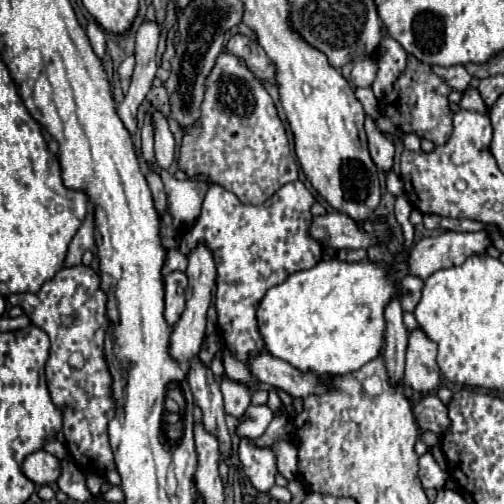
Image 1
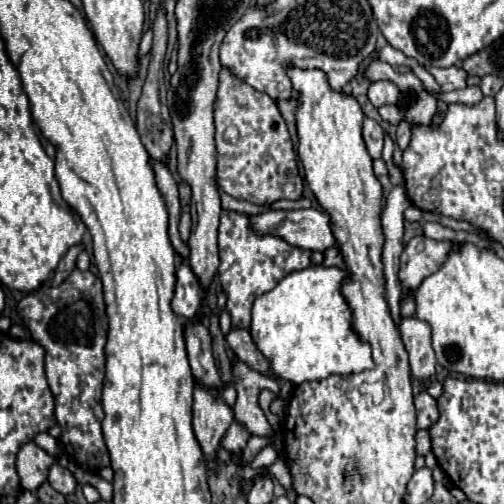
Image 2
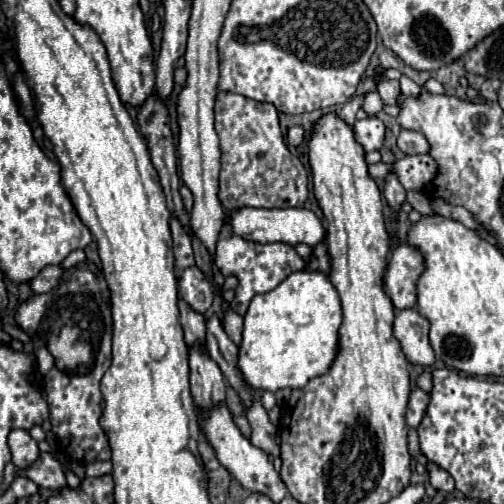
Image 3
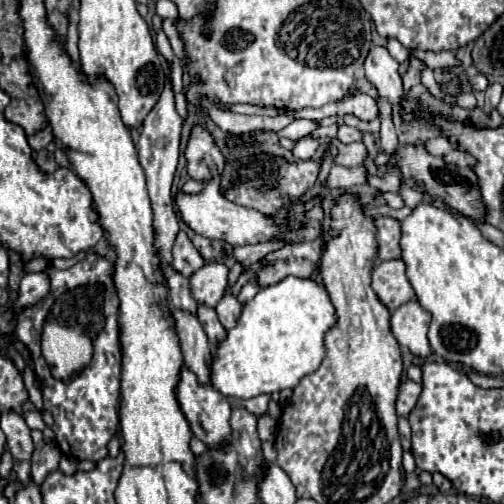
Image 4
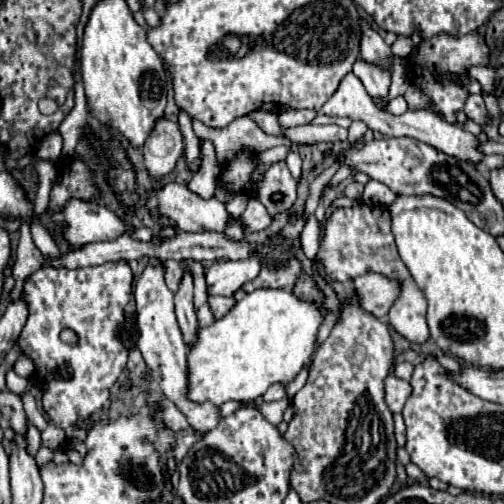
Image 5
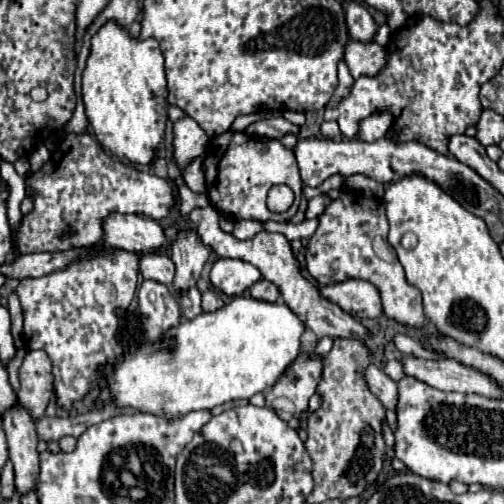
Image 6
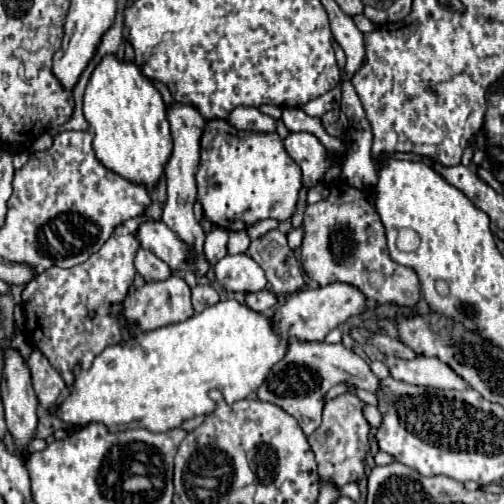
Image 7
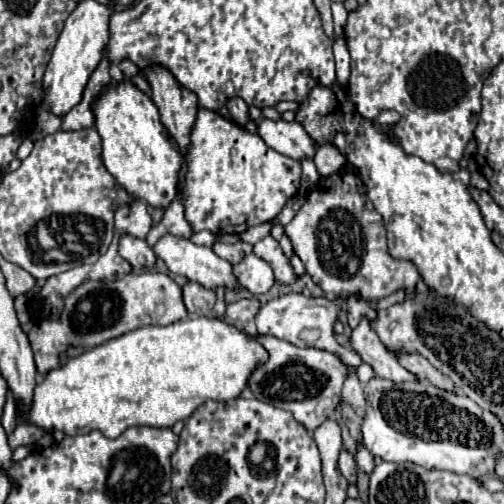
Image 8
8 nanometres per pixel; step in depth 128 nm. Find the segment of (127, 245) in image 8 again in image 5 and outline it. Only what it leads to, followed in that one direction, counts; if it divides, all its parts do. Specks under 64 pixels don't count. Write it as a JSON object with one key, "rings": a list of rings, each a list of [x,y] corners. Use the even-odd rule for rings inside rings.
{"rings":[[[166,260],[164,266],[166,266],[166,284],[168,284],[168,288],[172,292],[176,292],[178,284],[180,284],[180,280],[184,276],[184,270],[180,268],[180,264],[176,260]]]}

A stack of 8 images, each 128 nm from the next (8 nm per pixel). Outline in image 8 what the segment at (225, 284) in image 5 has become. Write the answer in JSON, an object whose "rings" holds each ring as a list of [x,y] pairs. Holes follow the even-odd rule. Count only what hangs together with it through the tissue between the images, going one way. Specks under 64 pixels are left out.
{"rings":[[[254,254],[244,256],[244,260],[232,264],[232,274],[236,276],[236,282],[240,284],[240,288],[252,294],[264,294],[276,282],[270,264]]]}

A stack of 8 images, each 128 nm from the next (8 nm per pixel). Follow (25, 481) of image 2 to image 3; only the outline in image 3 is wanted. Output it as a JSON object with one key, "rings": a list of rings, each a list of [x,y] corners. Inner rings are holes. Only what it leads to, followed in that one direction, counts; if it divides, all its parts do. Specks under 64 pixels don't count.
{"rings":[[[12,430],[8,436],[8,446],[12,450],[12,464],[20,470],[32,466],[32,462],[40,456],[36,440],[26,430]]]}

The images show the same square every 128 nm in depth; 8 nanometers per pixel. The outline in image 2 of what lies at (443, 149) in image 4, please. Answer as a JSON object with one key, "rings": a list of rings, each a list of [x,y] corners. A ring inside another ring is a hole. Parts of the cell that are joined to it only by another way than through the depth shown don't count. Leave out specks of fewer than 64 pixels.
{"rings":[[[402,120],[400,124],[398,124],[398,130],[396,130],[396,142],[398,142],[398,146],[404,150],[406,146],[408,146],[408,142],[410,142],[410,124],[406,122],[406,120]]]}

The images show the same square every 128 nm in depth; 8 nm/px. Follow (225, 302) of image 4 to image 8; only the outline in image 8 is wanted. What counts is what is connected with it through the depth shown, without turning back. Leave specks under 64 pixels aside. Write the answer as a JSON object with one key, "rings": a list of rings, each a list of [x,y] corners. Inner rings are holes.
{"rings":[[[188,282],[182,288],[182,296],[184,296],[184,304],[186,304],[188,314],[202,314],[202,316],[212,314],[212,308],[216,304],[214,290],[208,290],[196,282]]]}

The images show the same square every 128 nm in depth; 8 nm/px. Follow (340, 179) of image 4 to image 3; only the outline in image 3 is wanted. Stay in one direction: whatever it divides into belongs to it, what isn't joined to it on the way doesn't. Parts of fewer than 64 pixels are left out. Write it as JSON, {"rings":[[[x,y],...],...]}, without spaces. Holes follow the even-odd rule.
{"rings":[[[424,154],[424,156],[404,156],[392,164],[372,164],[370,176],[372,178],[386,178],[388,174],[396,174],[400,184],[406,190],[420,190],[424,184],[428,184],[436,174],[436,162]]]}

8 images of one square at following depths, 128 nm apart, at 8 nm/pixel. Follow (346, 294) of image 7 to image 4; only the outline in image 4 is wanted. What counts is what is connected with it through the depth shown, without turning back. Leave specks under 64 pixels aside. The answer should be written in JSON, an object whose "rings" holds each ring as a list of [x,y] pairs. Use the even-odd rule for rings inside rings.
{"rings":[[[402,260],[380,262],[372,272],[372,286],[390,312],[414,298],[414,290],[406,278],[406,264]]]}

